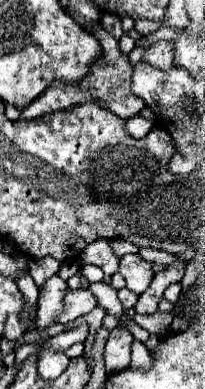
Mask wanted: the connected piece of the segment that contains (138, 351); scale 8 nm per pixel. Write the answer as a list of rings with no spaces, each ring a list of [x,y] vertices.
[[[134,339],[134,341],[132,341],[132,363],[134,363],[134,365],[142,365],[142,363],[146,365],[148,359],[150,359],[150,351],[146,349],[146,345]]]

